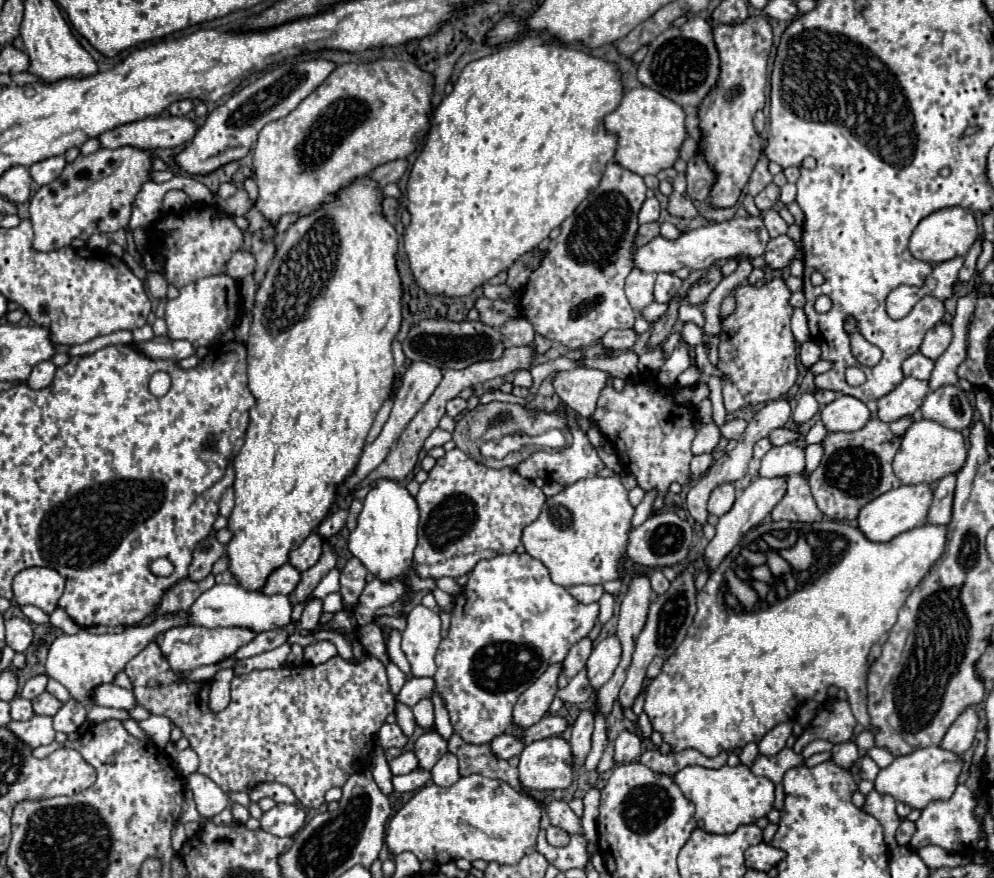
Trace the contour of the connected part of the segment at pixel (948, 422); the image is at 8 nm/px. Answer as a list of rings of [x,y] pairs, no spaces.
[[[946,384],[930,392],[920,406],[922,418],[934,420],[952,430],[970,428],[974,422],[974,408],[970,406],[966,392],[958,386]]]

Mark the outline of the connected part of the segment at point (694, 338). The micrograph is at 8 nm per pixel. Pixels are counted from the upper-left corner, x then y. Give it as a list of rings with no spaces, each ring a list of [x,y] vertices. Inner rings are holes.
[[[686,322],[682,328],[682,340],[686,340],[690,344],[690,356],[692,356],[692,364],[694,364],[694,346],[702,344],[702,328],[694,322]]]

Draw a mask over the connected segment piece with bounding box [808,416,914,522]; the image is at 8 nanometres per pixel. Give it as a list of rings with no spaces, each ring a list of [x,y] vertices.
[[[904,416],[888,424],[880,420],[868,420],[868,424],[856,432],[826,434],[826,438],[822,440],[822,462],[808,478],[816,506],[824,516],[836,522],[852,522],[864,504],[900,486],[900,480],[892,470],[892,460],[900,448],[902,436],[912,426],[912,422],[912,416]]]

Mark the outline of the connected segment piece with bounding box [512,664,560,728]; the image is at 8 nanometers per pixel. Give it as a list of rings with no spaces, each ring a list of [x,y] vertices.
[[[560,664],[550,666],[534,684],[530,684],[522,696],[518,698],[512,714],[512,724],[518,728],[530,728],[536,724],[548,710],[550,702],[554,700],[554,694],[558,690],[558,674],[560,674]]]

